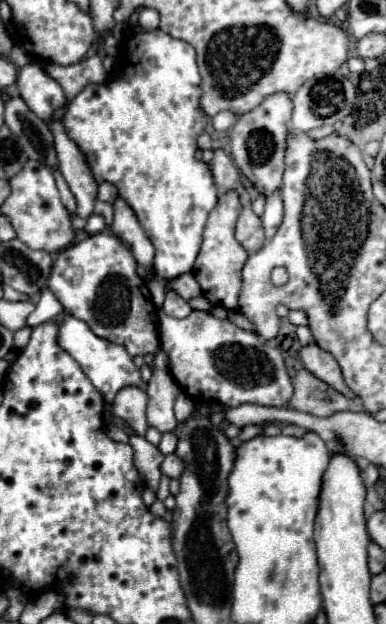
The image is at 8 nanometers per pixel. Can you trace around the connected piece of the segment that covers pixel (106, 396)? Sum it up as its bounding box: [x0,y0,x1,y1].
[59,314,143,416]

